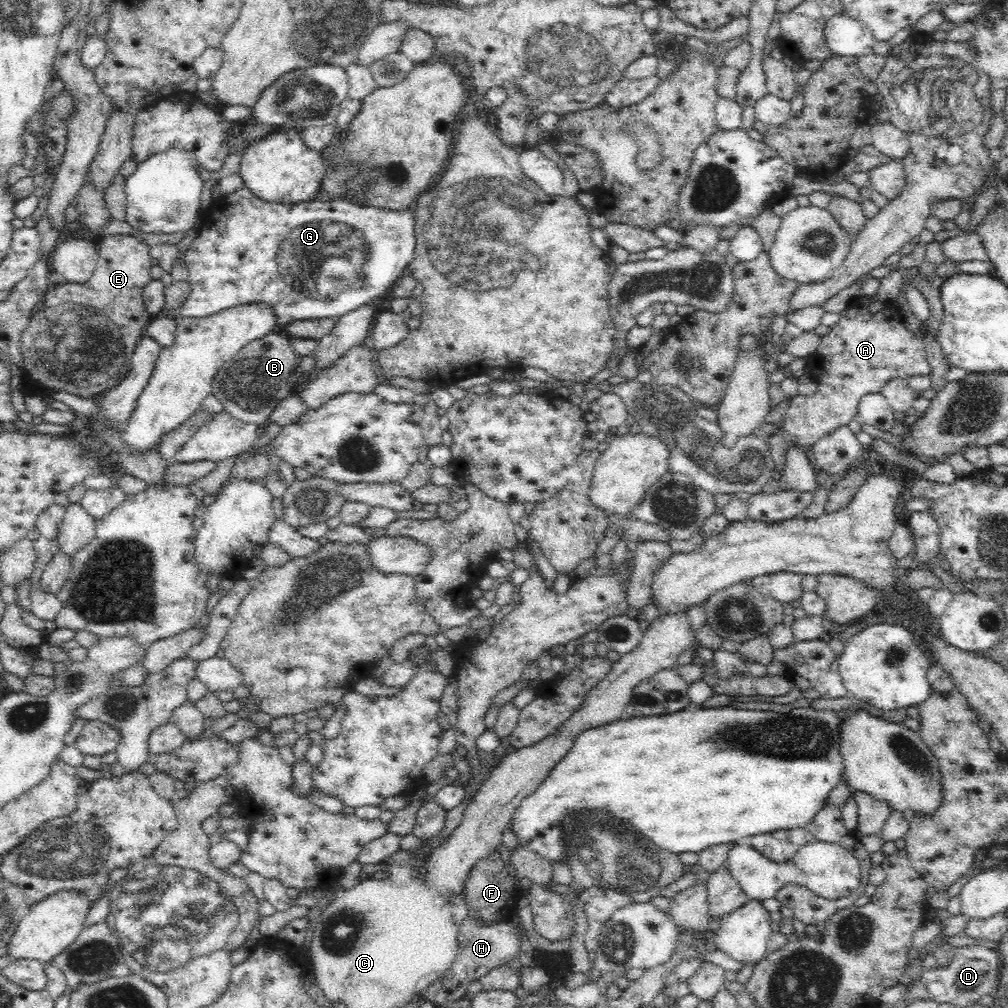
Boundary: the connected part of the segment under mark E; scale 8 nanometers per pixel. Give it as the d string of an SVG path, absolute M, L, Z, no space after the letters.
M115 235L112 237L104 237L99 240L98 243L98 266L92 273L92 276L85 283L66 283L66 284L56 284L49 288L41 300L40 306L38 306L32 313L30 322L28 326L22 330L20 334L20 353L24 357L24 371L22 373L24 380L24 392L23 394L34 394L40 395L43 398L43 394L48 391L53 391L54 389L65 391L70 394L86 398L93 399L93 397L98 393L106 393L109 389L120 384L124 381L128 371L131 369L131 360L136 342L146 335L146 326L151 322L152 316L150 313L146 312L146 305L143 301L143 288L152 280L151 278L151 254L149 252L150 247L144 242L128 235Z

